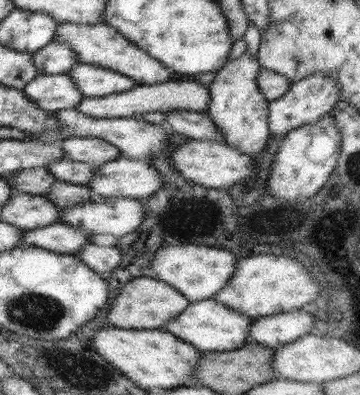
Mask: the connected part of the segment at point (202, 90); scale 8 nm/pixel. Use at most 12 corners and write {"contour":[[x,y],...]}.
{"contour":[[190,80],[82,97],[91,118],[205,113],[209,87]]}

